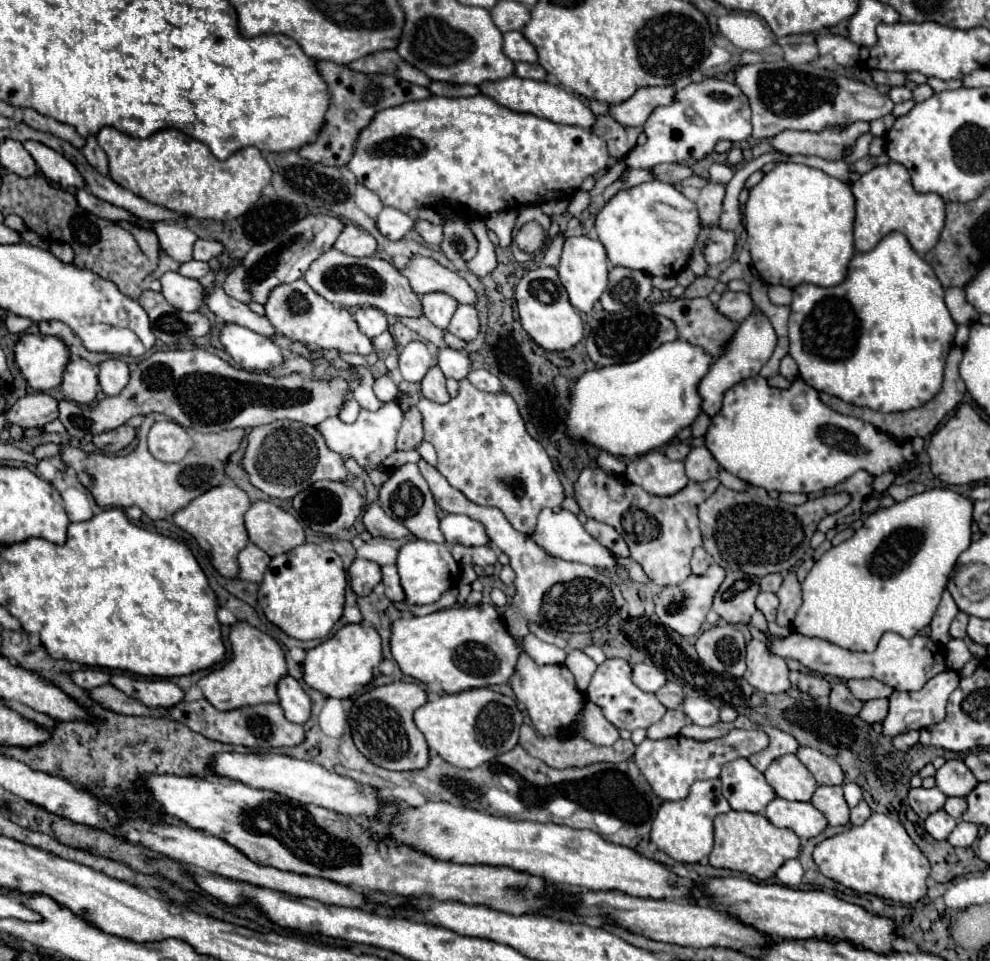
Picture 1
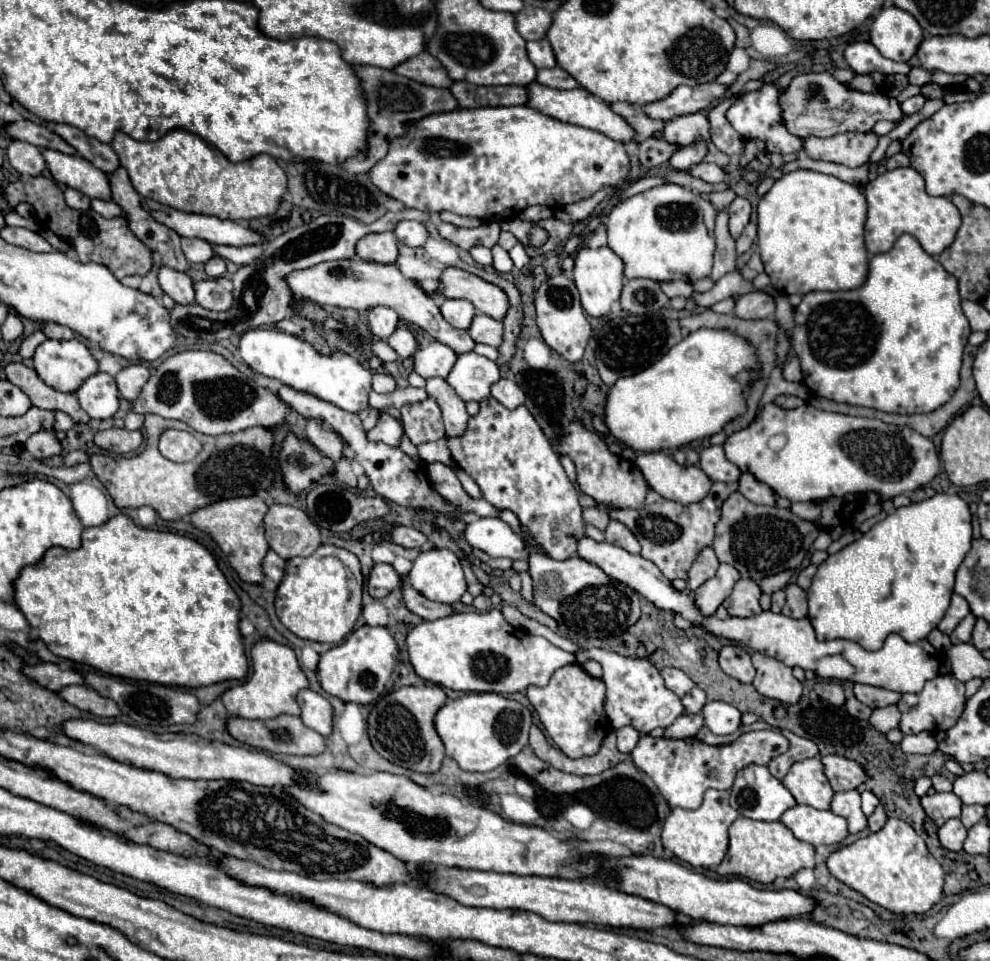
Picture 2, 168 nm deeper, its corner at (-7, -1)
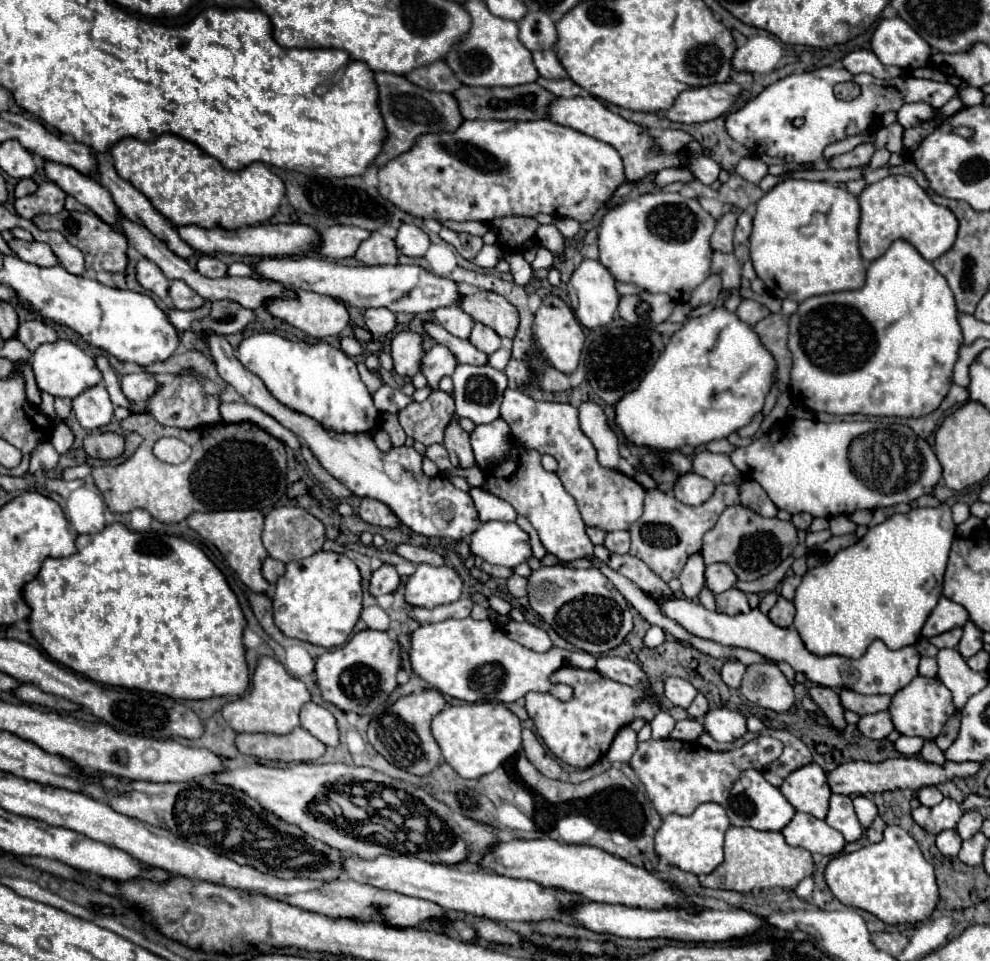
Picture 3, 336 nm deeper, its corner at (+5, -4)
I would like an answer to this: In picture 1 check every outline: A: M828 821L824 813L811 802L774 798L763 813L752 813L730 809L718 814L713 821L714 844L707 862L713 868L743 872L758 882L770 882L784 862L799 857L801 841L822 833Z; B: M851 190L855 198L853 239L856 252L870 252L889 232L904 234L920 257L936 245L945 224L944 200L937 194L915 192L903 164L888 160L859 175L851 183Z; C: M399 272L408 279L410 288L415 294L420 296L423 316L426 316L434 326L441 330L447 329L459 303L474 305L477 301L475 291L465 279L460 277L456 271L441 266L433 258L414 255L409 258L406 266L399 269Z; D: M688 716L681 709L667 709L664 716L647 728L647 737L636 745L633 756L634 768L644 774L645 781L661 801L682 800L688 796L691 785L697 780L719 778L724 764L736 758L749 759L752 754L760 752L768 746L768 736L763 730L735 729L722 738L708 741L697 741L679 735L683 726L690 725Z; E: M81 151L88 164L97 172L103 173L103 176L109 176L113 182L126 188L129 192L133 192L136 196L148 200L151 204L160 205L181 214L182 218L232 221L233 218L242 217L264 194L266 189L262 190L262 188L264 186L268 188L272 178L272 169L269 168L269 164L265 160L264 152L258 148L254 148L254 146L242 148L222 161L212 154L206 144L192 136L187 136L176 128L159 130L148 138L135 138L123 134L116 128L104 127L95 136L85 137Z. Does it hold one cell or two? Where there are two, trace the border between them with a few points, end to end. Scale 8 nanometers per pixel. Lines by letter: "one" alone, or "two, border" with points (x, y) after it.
A: two, border (762, 815), (779, 827), (788, 827), (802, 839)
B: one
C: two, border (420, 296), (431, 291), (443, 291), (459, 302)
D: two, border (679, 735), (672, 735), (661, 739), (650, 739), (647, 737)
E: two, border (95, 136), (97, 144), (107, 157), (109, 175)

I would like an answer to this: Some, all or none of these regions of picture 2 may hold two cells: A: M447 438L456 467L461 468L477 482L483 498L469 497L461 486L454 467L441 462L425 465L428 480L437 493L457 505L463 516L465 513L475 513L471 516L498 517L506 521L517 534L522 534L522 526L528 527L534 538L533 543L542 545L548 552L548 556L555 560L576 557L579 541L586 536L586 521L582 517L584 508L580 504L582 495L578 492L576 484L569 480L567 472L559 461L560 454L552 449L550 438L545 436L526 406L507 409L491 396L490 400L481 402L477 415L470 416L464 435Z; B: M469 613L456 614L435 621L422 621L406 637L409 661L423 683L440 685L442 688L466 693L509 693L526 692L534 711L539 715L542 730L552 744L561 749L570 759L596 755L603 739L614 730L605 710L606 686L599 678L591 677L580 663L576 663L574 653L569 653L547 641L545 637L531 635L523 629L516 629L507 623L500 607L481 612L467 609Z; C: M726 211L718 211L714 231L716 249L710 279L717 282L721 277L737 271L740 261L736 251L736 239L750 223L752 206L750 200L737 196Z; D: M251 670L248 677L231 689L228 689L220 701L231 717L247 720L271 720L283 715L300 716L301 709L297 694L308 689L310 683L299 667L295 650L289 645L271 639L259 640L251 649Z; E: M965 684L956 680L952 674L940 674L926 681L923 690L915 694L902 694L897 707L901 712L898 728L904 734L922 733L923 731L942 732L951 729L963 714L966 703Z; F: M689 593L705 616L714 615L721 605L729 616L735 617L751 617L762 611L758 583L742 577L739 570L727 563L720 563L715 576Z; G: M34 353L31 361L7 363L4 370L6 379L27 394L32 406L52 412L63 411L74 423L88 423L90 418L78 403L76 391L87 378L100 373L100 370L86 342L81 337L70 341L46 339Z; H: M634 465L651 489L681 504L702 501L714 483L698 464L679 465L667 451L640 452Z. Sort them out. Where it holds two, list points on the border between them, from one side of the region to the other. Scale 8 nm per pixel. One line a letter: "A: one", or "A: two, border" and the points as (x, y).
A: two, border (483, 498), (499, 509), (507, 508), (510, 510), (522, 525)
B: two, border (575, 663), (561, 666), (544, 686), (532, 685), (526, 691)
C: two, border (726, 211), (728, 233), (735, 240)
D: one
E: one
F: two, border (742, 577), (732, 587), (722, 604)
G: two, border (31, 361), (30, 363), (36, 373), (47, 384), (63, 392), (75, 393)
H: one

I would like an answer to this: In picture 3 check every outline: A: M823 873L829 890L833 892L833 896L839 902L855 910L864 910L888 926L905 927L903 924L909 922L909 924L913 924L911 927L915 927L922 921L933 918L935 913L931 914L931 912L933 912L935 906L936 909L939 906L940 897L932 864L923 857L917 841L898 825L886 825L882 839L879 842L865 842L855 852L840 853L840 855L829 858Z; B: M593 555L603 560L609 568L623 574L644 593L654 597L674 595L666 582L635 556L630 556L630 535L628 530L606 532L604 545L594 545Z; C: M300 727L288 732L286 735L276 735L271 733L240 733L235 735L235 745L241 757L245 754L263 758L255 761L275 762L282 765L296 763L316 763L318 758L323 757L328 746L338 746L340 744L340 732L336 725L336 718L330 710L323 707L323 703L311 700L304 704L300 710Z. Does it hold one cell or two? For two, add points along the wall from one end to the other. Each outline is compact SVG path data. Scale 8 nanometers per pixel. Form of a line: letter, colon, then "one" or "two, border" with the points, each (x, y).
A: one
B: two, border (604, 544), (610, 551), (629, 554)
C: two, border (300, 727), (302, 726), (307, 729), (326, 746)

